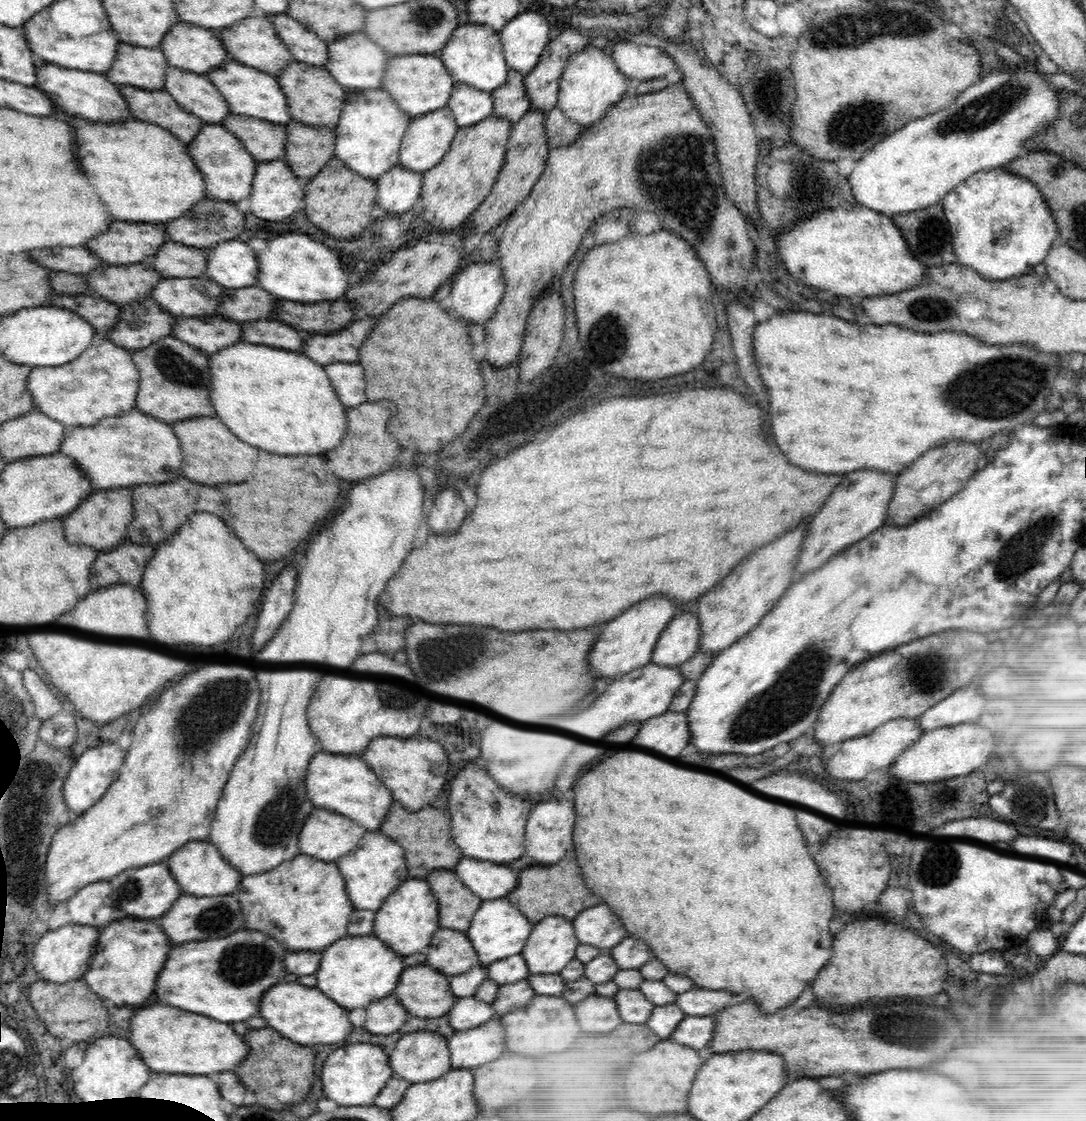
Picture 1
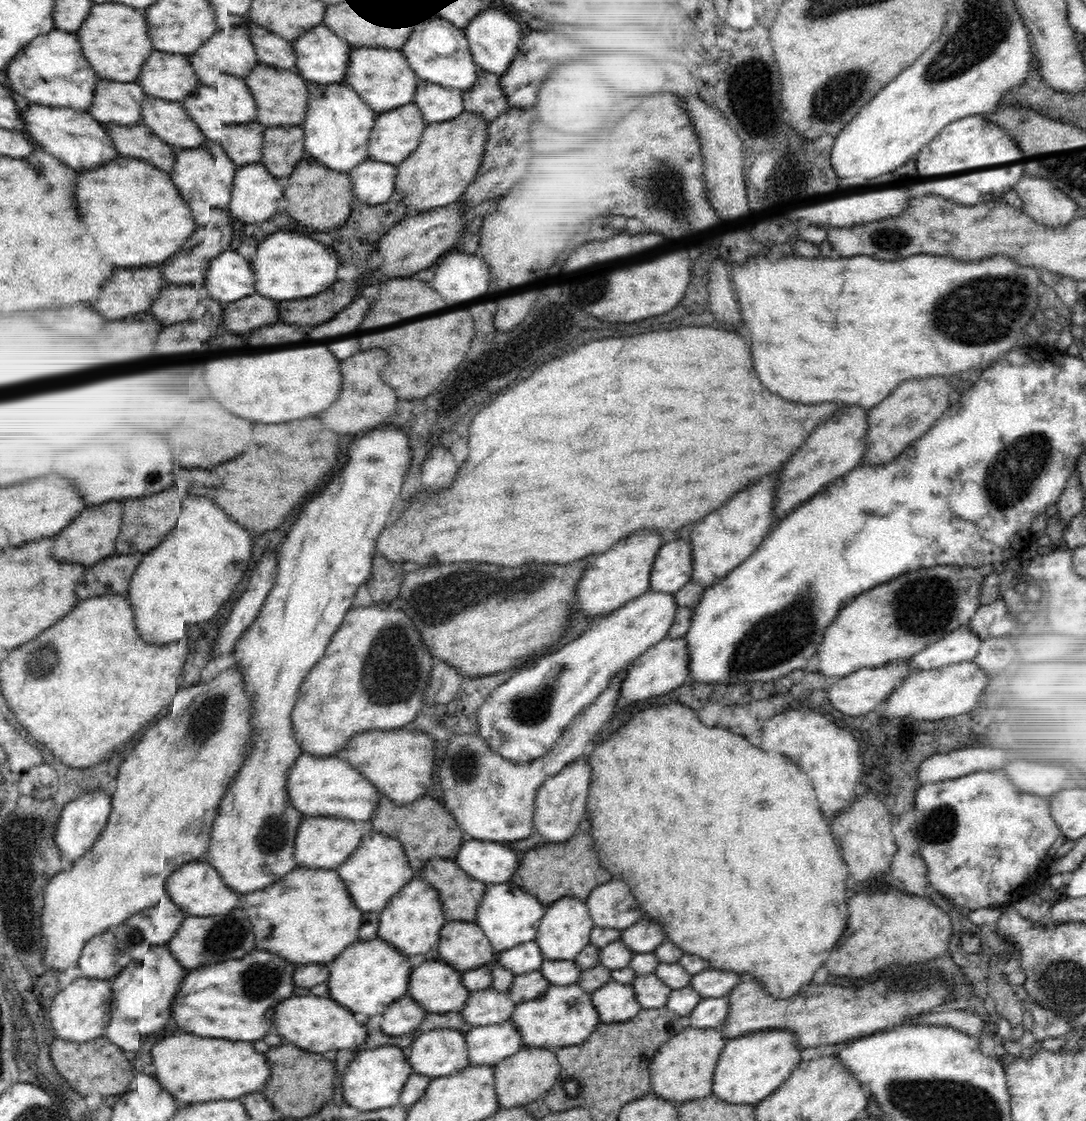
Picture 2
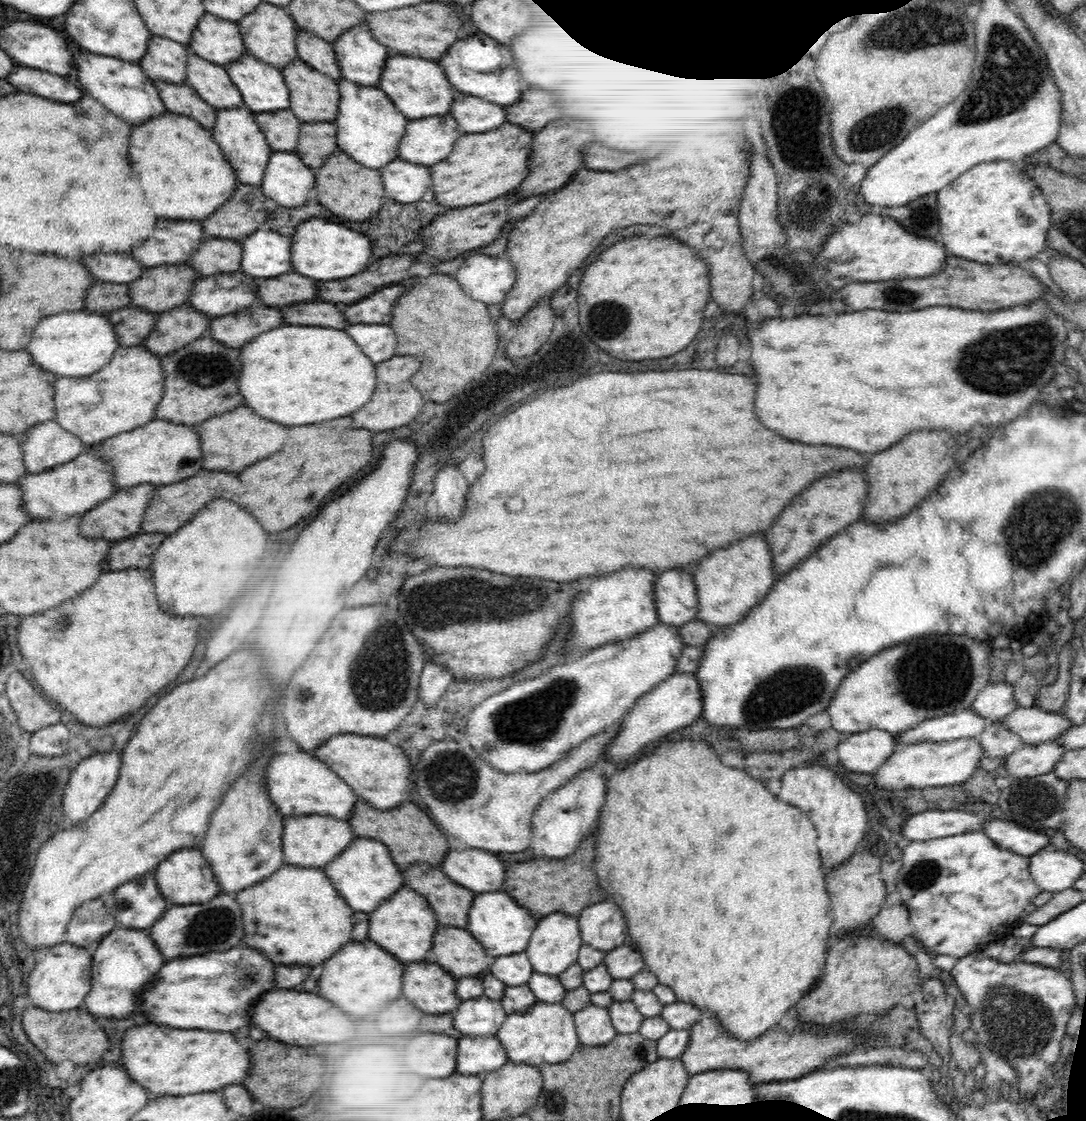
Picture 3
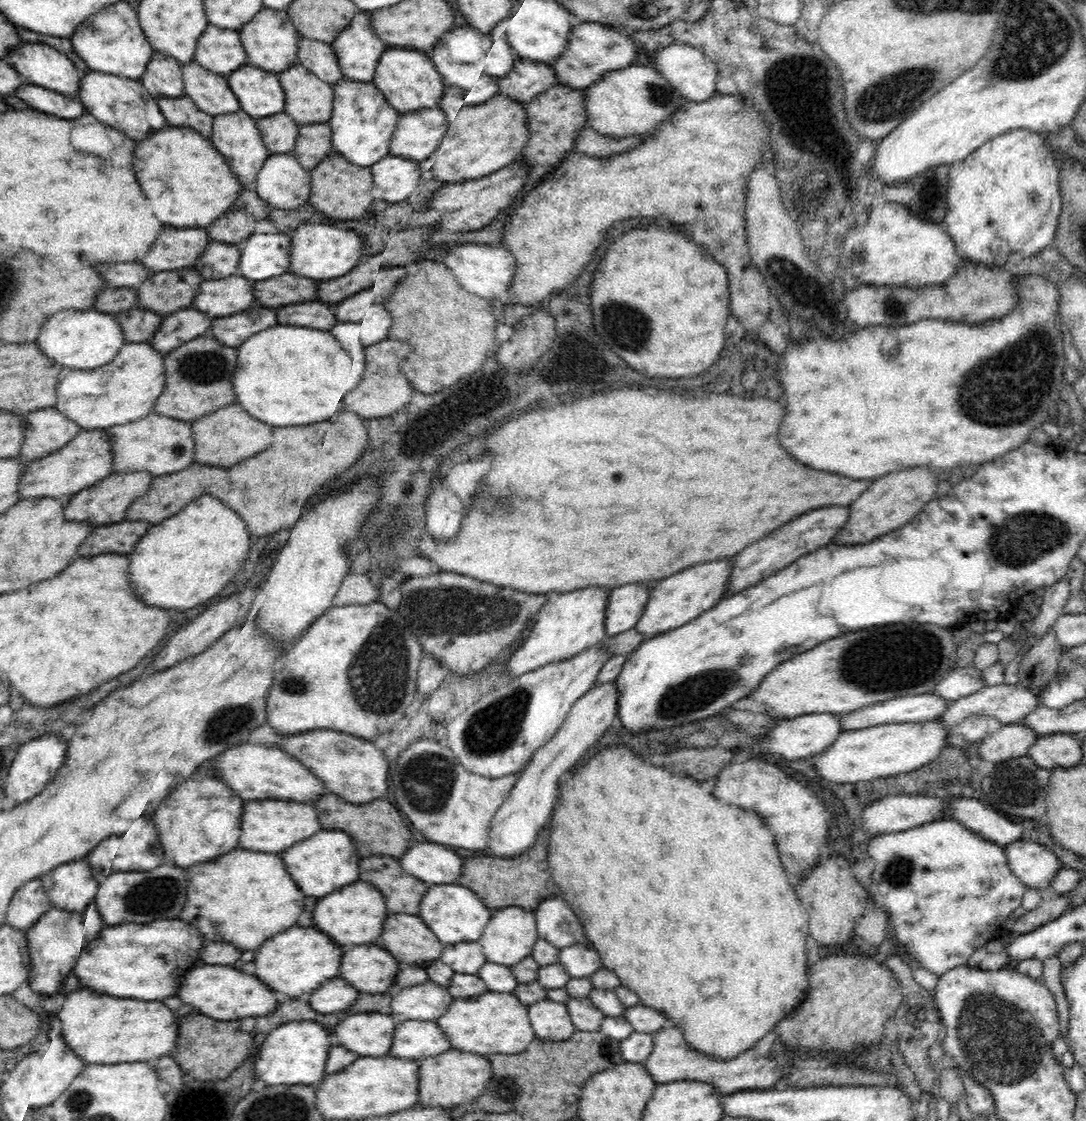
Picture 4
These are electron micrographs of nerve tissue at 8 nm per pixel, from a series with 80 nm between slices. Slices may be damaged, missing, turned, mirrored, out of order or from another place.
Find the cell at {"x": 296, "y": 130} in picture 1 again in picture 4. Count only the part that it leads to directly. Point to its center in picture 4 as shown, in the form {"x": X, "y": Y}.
{"x": 315, "y": 142}

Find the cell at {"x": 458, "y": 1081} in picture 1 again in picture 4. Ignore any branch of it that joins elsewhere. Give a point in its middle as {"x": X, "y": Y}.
{"x": 374, "y": 1087}

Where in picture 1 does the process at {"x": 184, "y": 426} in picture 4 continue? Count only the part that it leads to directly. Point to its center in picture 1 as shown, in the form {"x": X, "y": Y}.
{"x": 141, "y": 448}

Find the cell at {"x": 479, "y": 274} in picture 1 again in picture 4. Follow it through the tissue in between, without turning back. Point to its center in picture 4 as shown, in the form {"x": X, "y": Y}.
{"x": 484, "y": 271}

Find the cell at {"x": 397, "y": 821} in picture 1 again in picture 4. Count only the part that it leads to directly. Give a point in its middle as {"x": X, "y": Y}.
{"x": 376, "y": 827}

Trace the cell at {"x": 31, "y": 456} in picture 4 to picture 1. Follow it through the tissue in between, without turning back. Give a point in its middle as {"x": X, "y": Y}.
{"x": 34, "y": 434}

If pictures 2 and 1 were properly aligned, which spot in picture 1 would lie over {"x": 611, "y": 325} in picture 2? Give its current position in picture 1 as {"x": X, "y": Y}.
{"x": 634, "y": 383}

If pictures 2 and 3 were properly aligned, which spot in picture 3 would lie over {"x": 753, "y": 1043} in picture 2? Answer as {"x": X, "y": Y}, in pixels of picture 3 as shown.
{"x": 719, "y": 1075}

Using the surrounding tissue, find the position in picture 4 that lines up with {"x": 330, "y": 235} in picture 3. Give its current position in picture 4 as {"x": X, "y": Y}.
{"x": 315, "y": 235}

